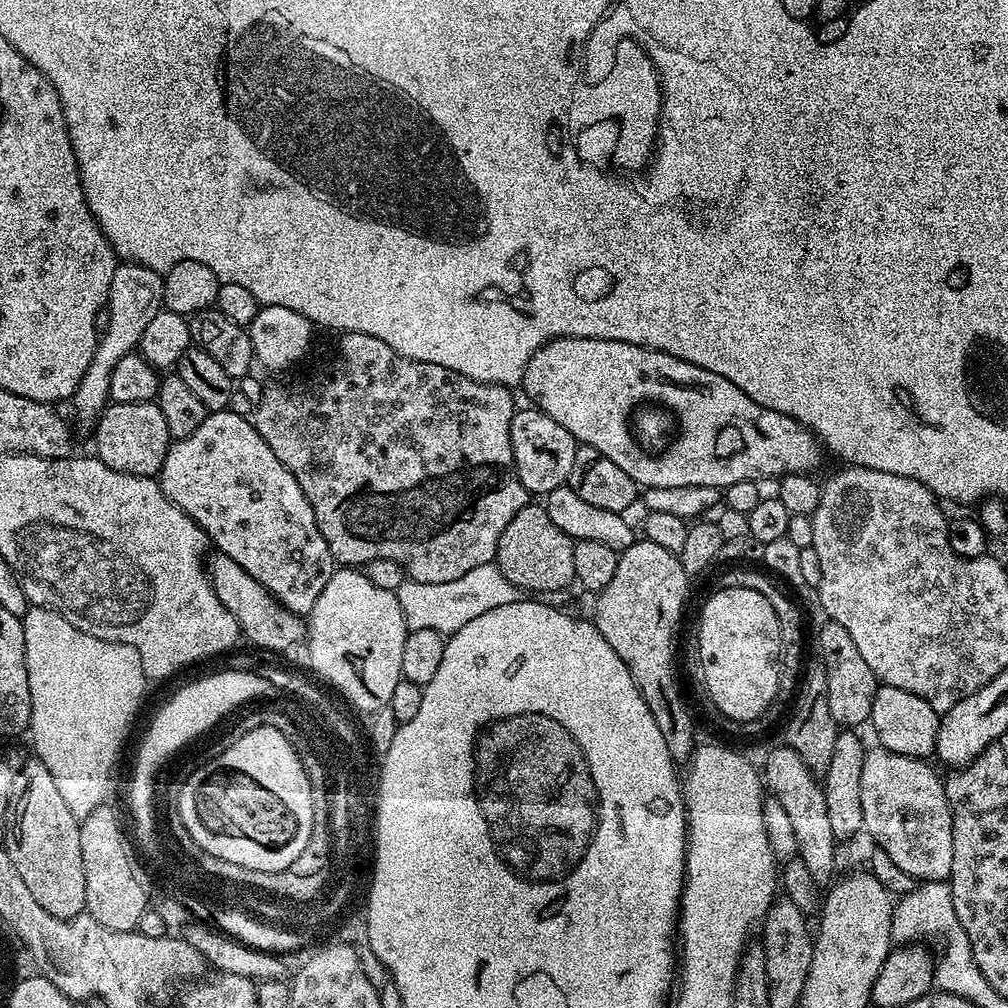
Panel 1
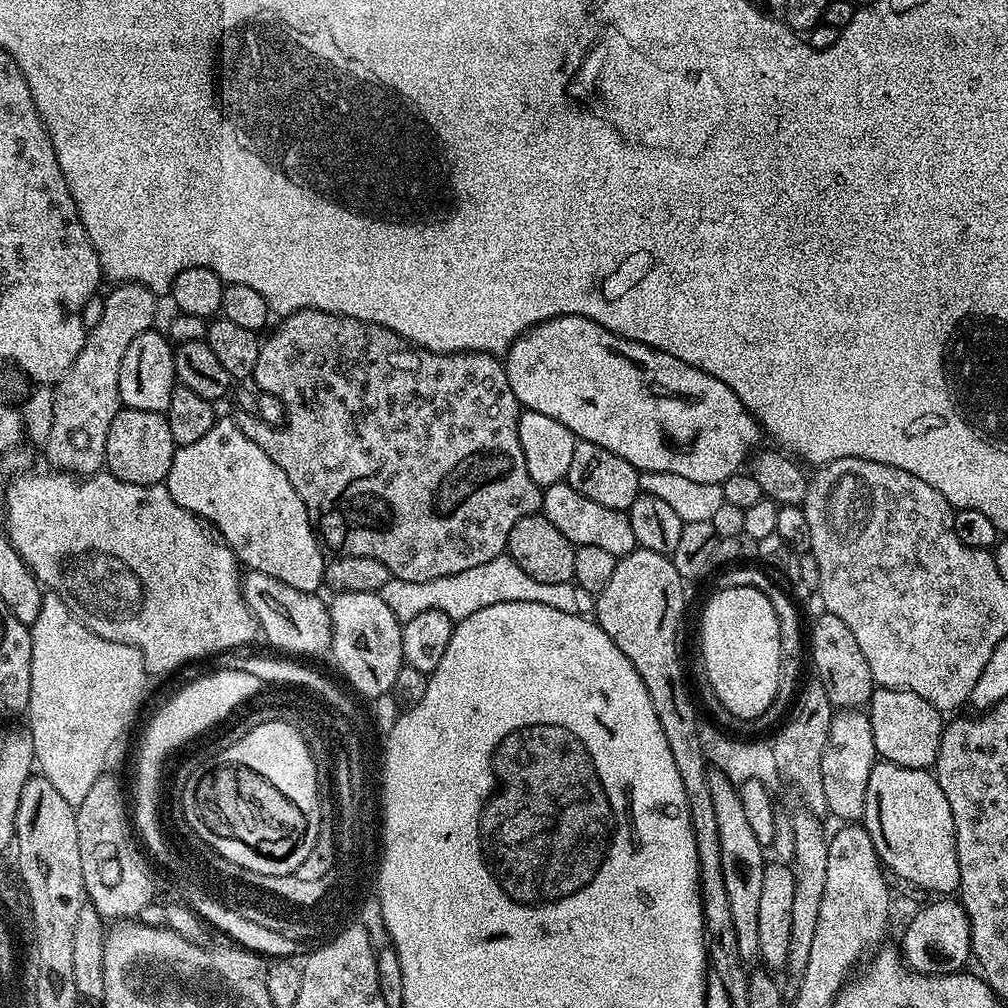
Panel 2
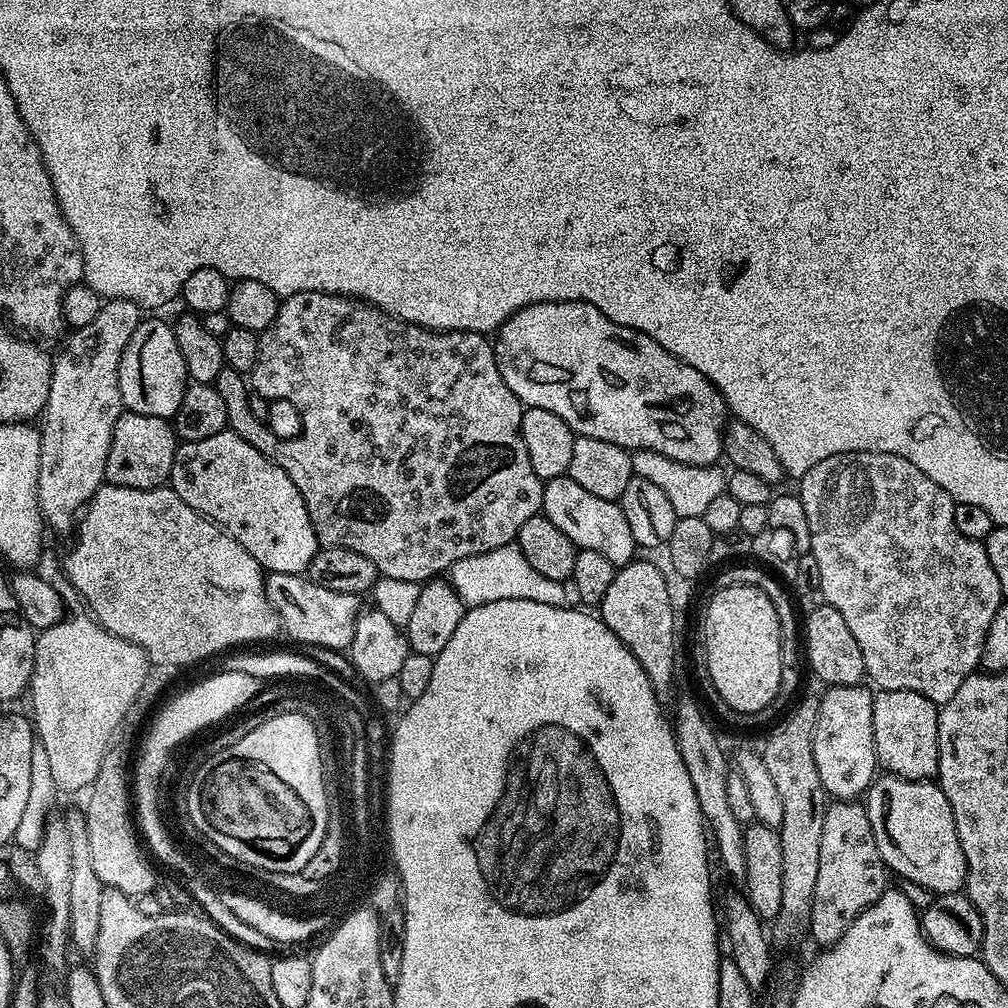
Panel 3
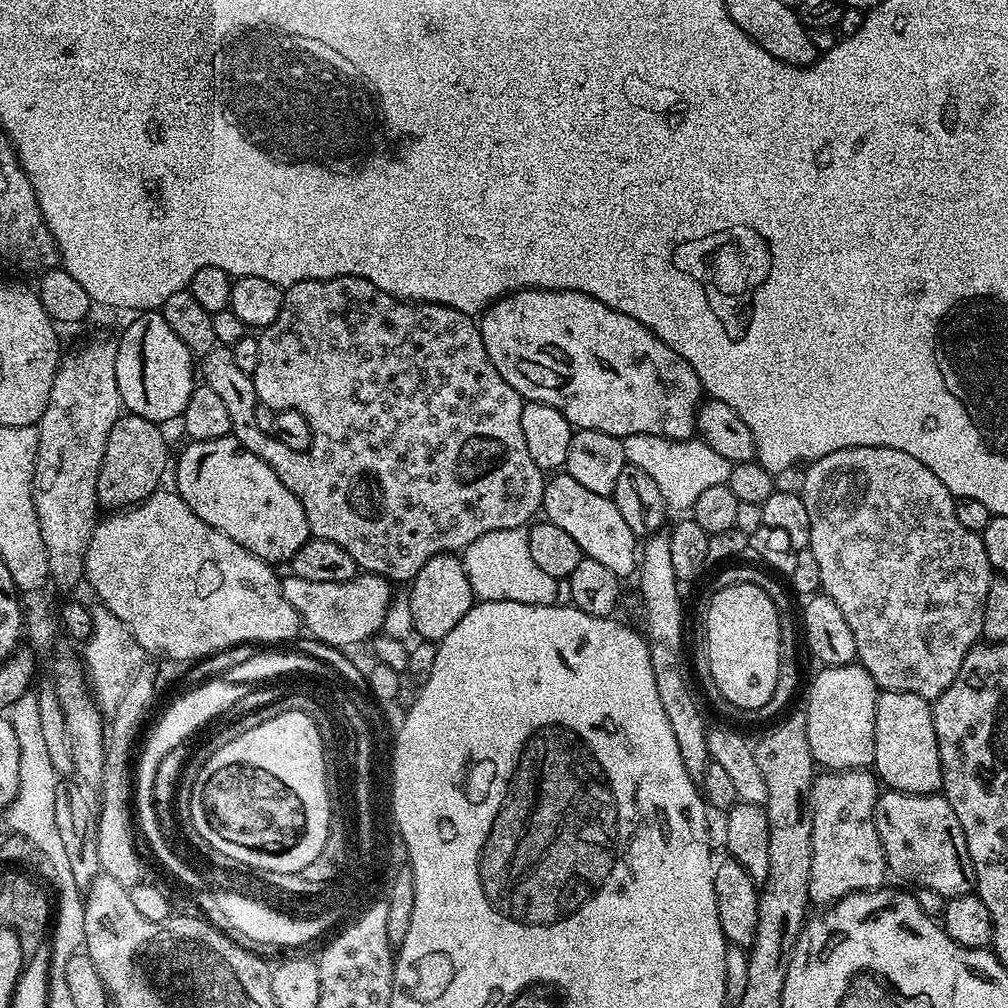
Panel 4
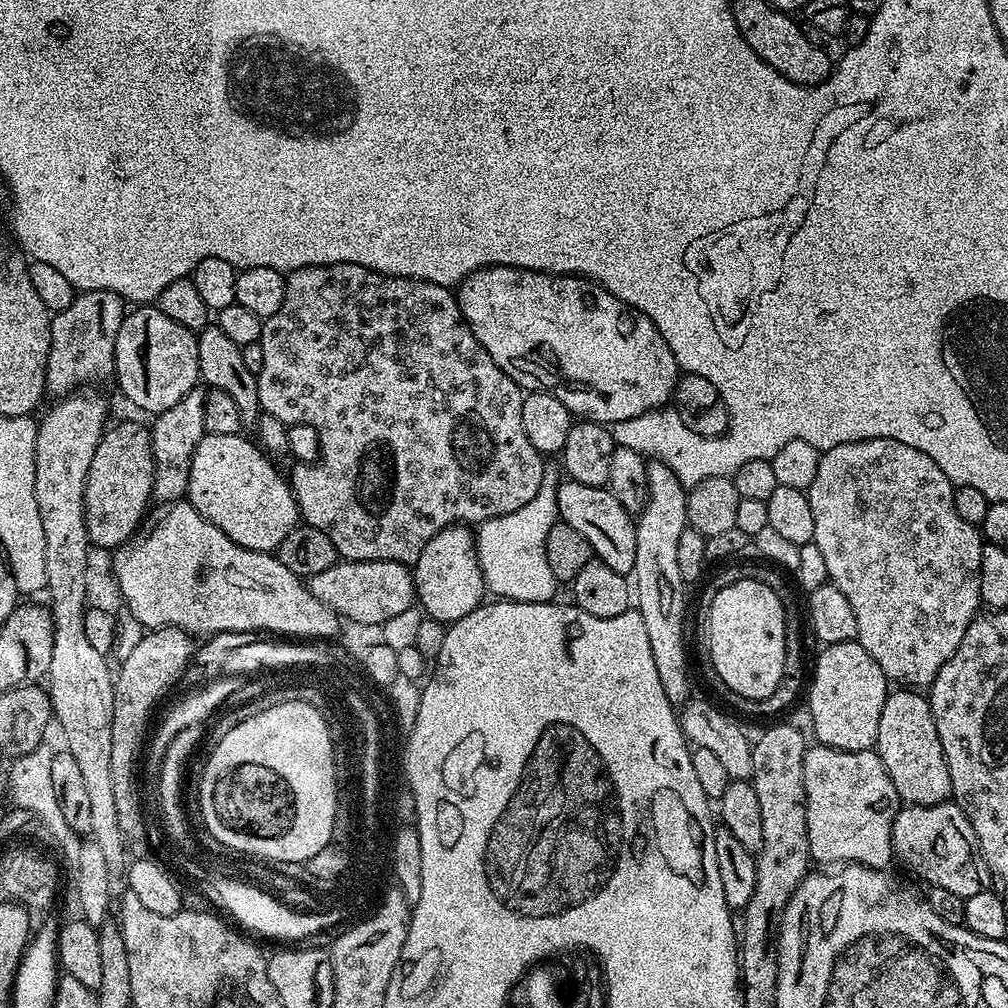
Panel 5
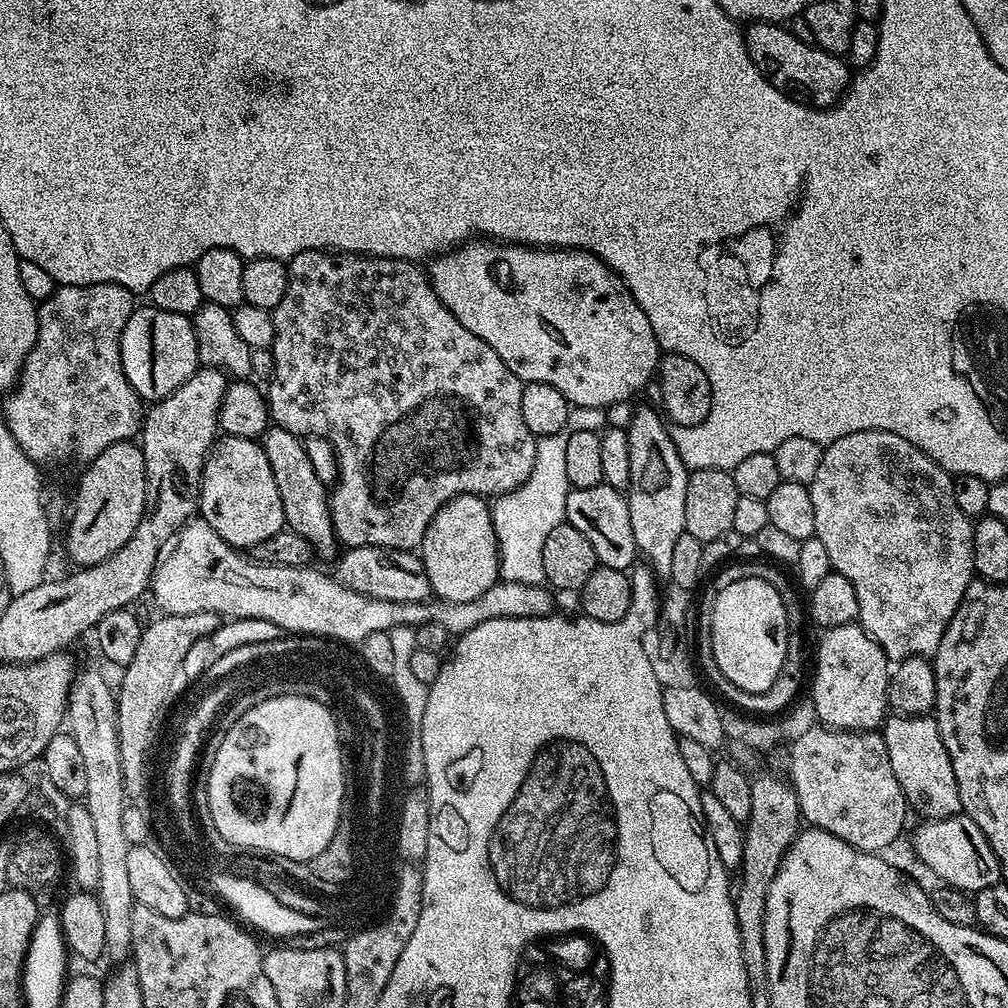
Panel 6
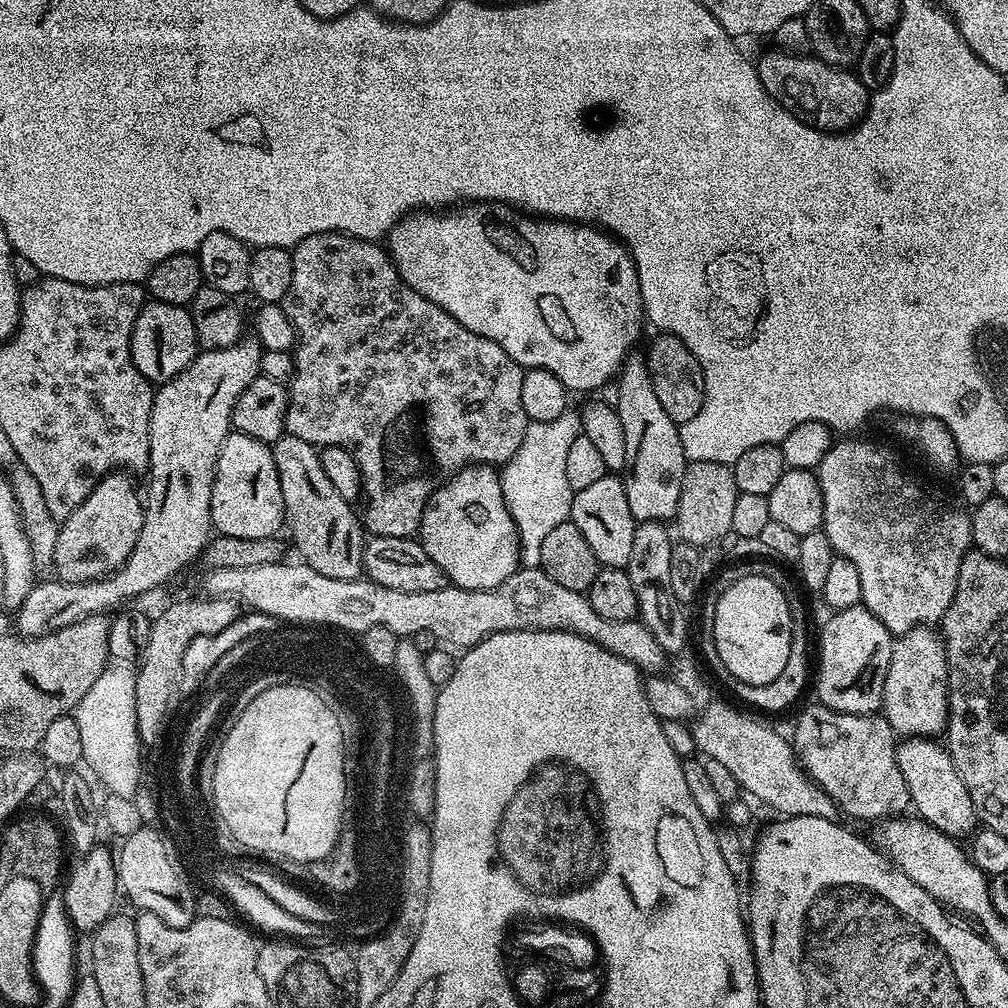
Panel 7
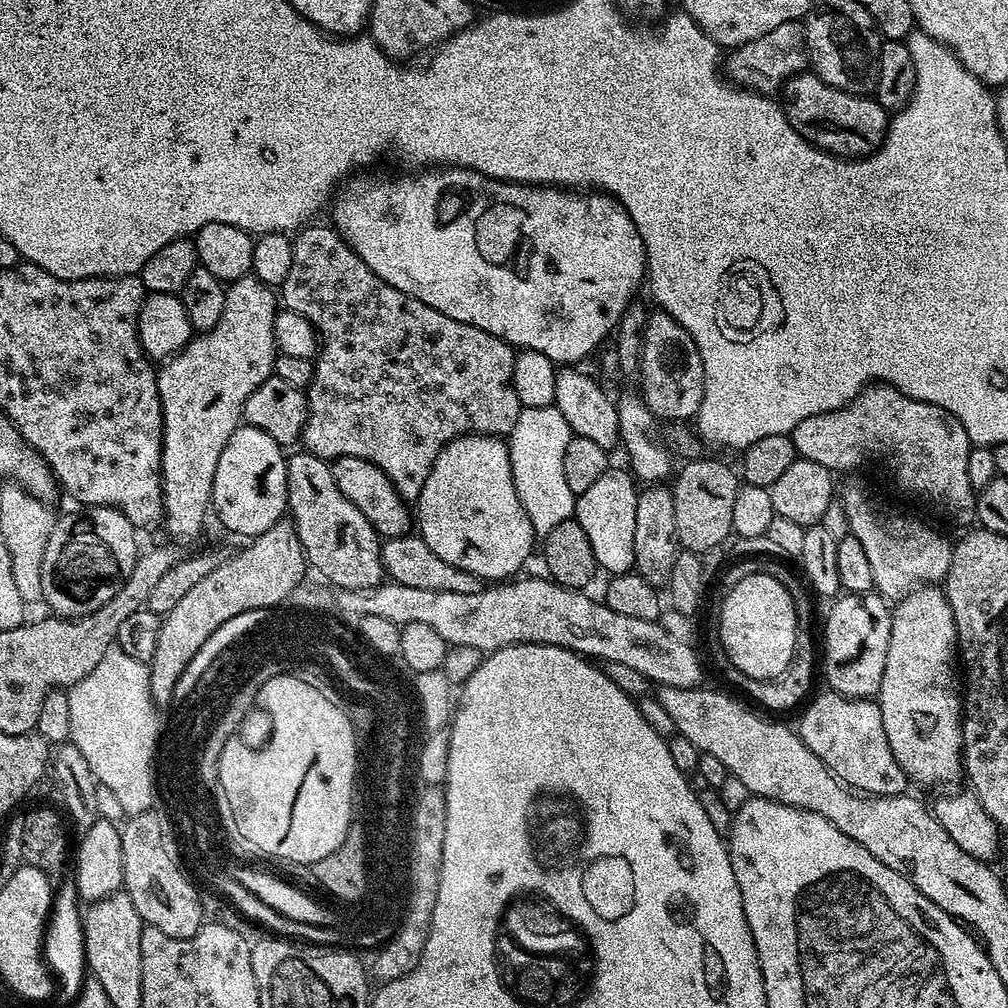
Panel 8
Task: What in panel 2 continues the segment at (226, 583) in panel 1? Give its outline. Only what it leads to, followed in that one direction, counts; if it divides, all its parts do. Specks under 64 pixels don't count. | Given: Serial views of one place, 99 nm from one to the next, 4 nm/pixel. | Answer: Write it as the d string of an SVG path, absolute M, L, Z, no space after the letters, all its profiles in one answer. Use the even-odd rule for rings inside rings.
M251 570L245 571L240 578L240 592L244 595L244 601L246 606L250 611L252 611L252 616L256 620L256 627L262 633L262 636L265 636L270 643L273 644L276 648L281 648L281 653L290 654L286 652L297 652L300 656L316 656L319 652L327 653L332 647L332 616L328 612L328 604L325 601L319 600L319 595L310 593L310 592L299 592L294 590L294 586L286 586L286 582L278 582L278 578L270 578L270 574L262 574L261 572L253 572Z

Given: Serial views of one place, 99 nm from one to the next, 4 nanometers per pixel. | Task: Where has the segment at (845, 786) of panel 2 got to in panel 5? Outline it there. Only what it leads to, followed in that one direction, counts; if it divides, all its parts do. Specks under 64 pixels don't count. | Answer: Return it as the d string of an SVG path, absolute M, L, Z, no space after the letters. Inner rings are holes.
M856 640L830 644L819 650L820 657L812 668L812 685L806 688L815 739L847 752L875 749L878 718L882 718L882 706L890 691L888 676Z

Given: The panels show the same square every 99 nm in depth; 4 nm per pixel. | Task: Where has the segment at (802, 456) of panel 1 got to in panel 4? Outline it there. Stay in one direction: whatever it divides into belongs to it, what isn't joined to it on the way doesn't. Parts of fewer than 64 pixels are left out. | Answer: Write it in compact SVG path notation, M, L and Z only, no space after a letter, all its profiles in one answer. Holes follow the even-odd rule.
M524 288L520 292L511 292L509 296L501 296L494 304L489 304L484 309L478 320L482 342L486 346L486 354L490 354L490 362L514 386L514 390L525 401L533 400L542 402L546 406L554 406L560 413L572 423L573 429L589 428L590 430L602 430L602 434L625 437L638 436L641 438L667 438L672 442L688 442L696 432L696 409L702 403L702 385L698 374L682 359L662 338L658 338L642 322L630 318L630 314L622 314L613 308L607 308L602 302L598 302L593 296L587 296L574 290L558 290L553 292L551 288Z

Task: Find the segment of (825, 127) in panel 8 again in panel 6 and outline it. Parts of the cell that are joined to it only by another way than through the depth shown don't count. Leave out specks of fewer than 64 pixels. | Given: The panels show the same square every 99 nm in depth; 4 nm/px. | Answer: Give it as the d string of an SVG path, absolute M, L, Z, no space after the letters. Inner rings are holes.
M776 22L749 23L743 29L743 34L746 50L750 54L754 66L758 66L762 75L767 76L769 82L782 94L791 96L802 104L807 104L809 108L830 108L843 97L850 83L850 68L837 53L817 48L815 43L802 42L802 38L798 38L792 33L791 27L781 26Z

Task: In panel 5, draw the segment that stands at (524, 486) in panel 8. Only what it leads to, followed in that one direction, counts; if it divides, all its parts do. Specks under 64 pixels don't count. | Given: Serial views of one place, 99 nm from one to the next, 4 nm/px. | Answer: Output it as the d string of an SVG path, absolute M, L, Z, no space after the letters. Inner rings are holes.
M545 478L538 494L522 506L522 510L514 510L514 514L502 514L498 518L484 520L475 529L476 553L478 566L482 570L484 587L493 597L502 600L517 600L523 604L546 604L557 599L558 581L554 578L554 570L550 570L550 562L546 562L546 534L560 520L560 511L556 501L556 490L551 479Z

